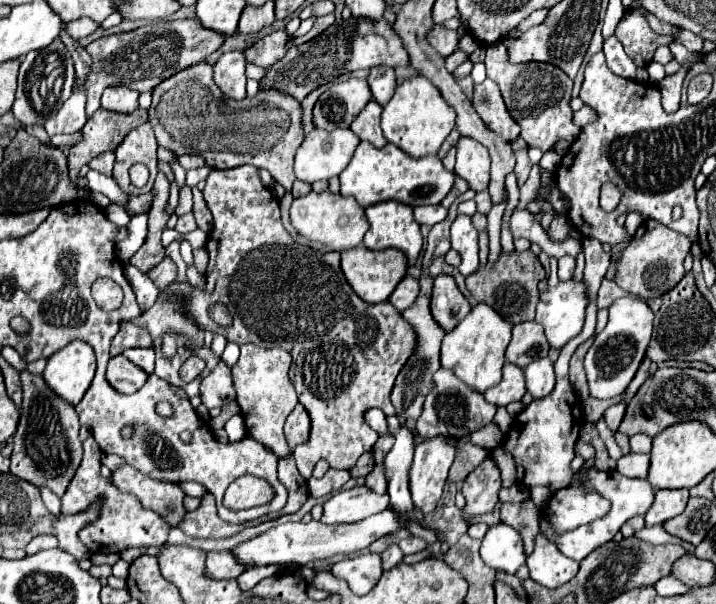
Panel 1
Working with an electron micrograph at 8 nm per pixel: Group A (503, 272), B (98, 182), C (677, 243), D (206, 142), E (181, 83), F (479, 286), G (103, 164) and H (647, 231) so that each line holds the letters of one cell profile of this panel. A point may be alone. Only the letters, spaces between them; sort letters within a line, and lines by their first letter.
A F
B
C H
D E
G

